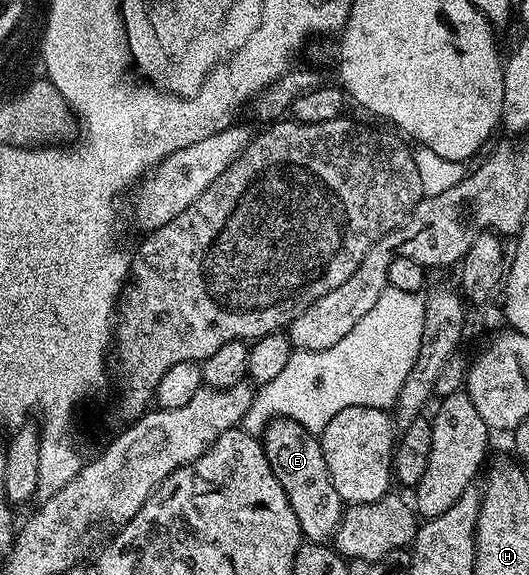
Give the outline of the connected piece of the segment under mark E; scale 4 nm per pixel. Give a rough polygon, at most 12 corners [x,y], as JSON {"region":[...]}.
{"region":[[293,419],[263,446],[302,536],[329,543],[343,504],[320,438]]}

